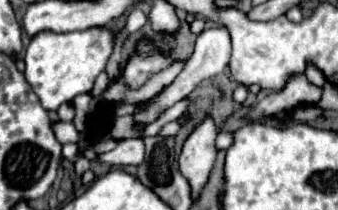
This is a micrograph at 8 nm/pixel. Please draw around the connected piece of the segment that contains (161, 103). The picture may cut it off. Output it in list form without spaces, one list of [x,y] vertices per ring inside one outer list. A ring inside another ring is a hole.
[[[222,27],[204,29],[204,31],[200,33],[200,39],[196,39],[196,49],[194,49],[194,53],[192,53],[192,57],[188,59],[188,63],[184,65],[182,73],[174,79],[174,83],[172,83],[164,93],[160,93],[160,95],[154,97],[154,101],[152,101],[152,105],[150,105],[148,109],[144,109],[142,113],[134,115],[134,123],[142,123],[142,125],[152,123],[152,121],[158,119],[168,107],[172,107],[176,101],[180,101],[180,99],[184,99],[186,95],[190,95],[200,81],[210,79],[210,77],[222,73],[224,67],[228,65],[228,61],[230,61],[230,35],[226,33],[226,29],[222,29]]]

